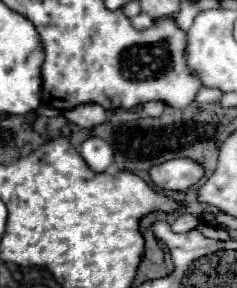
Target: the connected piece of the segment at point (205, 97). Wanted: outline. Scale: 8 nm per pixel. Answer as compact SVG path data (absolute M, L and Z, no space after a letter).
M200 89L198 95L196 95L196 103L202 103L202 105L210 105L210 103L216 103L220 99L220 91L218 89Z

